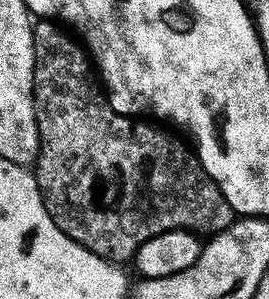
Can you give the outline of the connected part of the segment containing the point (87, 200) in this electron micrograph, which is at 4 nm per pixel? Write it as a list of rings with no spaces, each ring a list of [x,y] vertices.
[[[54,21],[39,22],[34,28],[34,108],[38,110],[38,137],[42,141],[36,174],[52,221],[84,249],[119,265],[126,265],[129,259],[131,262],[139,247],[164,233],[192,231],[213,237],[229,229],[236,222],[232,205],[207,177],[197,154],[161,131],[166,130],[161,126],[116,113],[85,46],[73,43],[65,33]]]

